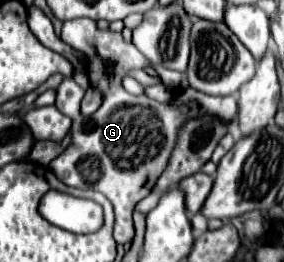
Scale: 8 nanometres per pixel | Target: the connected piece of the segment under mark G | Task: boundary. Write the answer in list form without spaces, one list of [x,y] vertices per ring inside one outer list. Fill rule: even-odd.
[[[71,19],[63,21],[61,39],[87,57],[87,75],[91,87],[97,87],[101,93],[105,93],[105,97],[93,115],[83,119],[79,127],[71,127],[73,141],[63,155],[55,159],[55,175],[69,187],[95,189],[103,193],[115,209],[113,239],[125,245],[131,243],[135,235],[131,219],[133,207],[151,193],[153,183],[163,173],[163,167],[171,155],[171,147],[175,145],[175,131],[179,129],[179,123],[183,123],[187,115],[199,115],[199,111],[209,111],[219,115],[219,119],[233,121],[237,117],[237,99],[235,95],[203,95],[191,87],[175,95],[169,105],[149,97],[131,97],[121,85],[123,77],[133,69],[145,69],[153,65],[139,49],[135,49],[133,43],[125,41],[121,33],[99,29],[91,19]]]

